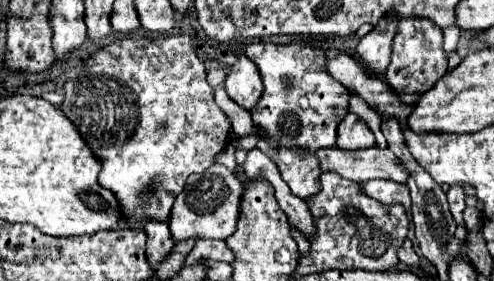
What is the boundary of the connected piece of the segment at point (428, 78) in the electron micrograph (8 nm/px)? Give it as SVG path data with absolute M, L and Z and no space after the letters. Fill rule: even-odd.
M400 19L398 29L392 41L392 59L384 73L386 83L398 95L404 93L426 93L434 87L434 83L446 73L448 57L442 49L442 29L424 19Z

